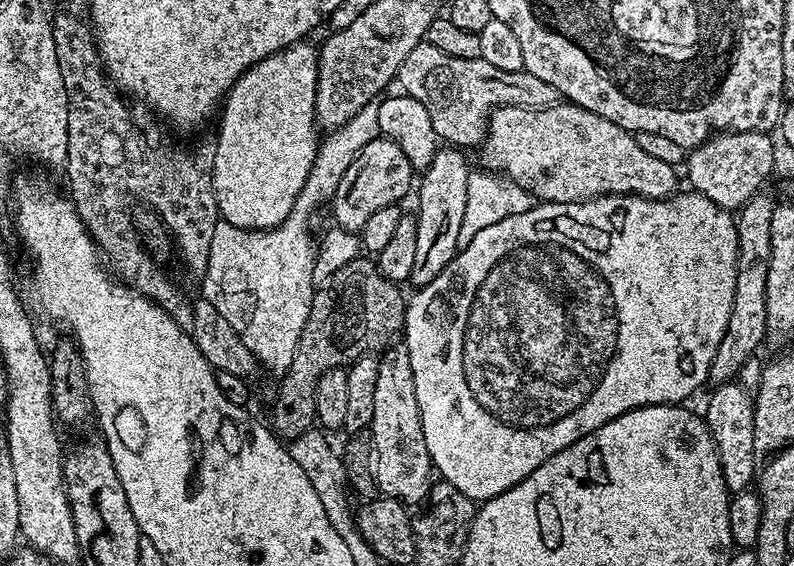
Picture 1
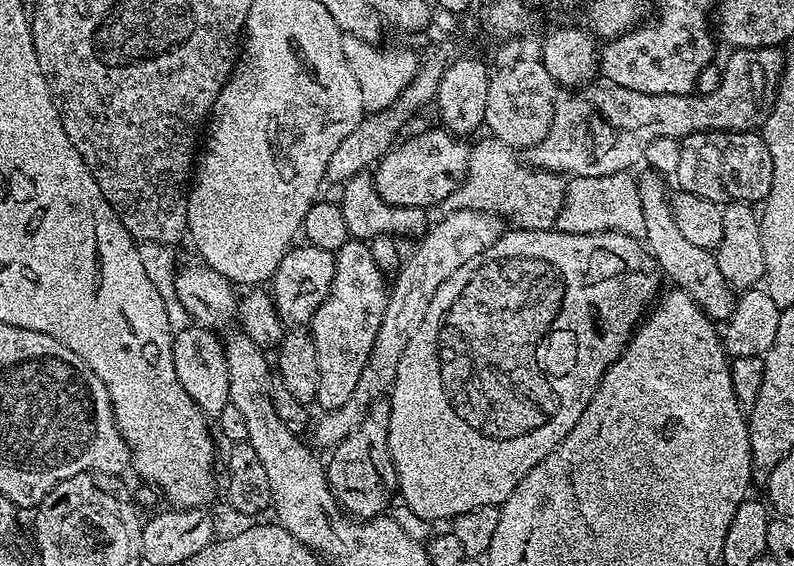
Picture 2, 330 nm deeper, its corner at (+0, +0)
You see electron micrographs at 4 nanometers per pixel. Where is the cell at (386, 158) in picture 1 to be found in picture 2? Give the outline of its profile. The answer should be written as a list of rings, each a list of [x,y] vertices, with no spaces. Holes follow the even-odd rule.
[[[446,130],[439,131],[420,132],[409,140],[401,139],[380,157],[374,168],[374,181],[377,194],[387,203],[428,210],[431,204],[440,204],[447,196],[449,199],[464,183],[468,175],[469,141]]]

